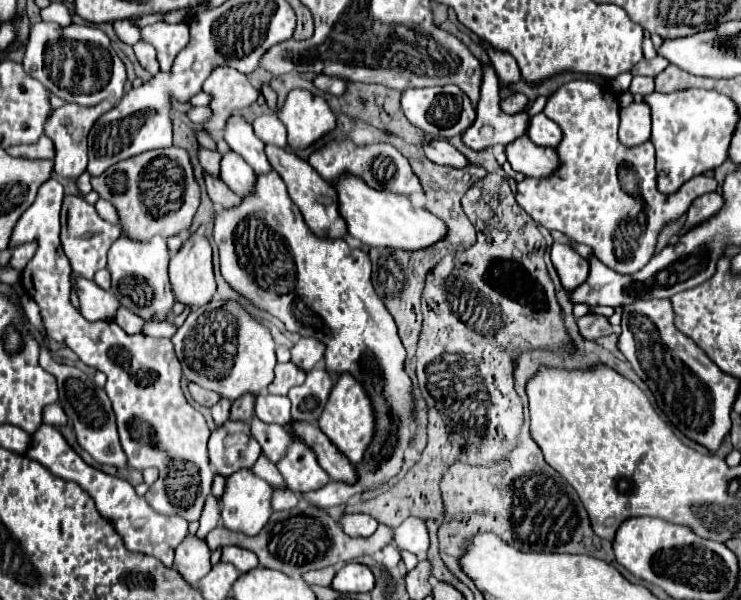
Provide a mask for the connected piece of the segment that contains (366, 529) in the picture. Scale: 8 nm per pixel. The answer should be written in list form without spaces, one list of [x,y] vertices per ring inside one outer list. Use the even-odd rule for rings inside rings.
[[[343,513],[339,517],[339,525],[351,537],[369,537],[369,535],[375,533],[379,523],[371,515],[367,515],[367,513],[351,513],[351,515]]]

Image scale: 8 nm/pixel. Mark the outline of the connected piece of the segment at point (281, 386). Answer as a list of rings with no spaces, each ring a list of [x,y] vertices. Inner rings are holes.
[[[277,363],[275,365],[275,379],[267,387],[269,393],[273,395],[287,395],[287,391],[299,383],[303,383],[305,371],[299,369],[295,363]]]

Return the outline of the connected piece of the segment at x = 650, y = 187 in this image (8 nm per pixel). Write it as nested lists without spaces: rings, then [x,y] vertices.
[[[569,81],[561,85],[555,93],[549,95],[547,105],[543,113],[555,121],[561,131],[563,139],[557,147],[557,155],[561,159],[559,171],[551,179],[527,179],[517,185],[515,199],[517,203],[545,229],[549,231],[561,231],[571,241],[589,245],[595,253],[595,257],[605,263],[607,267],[615,269],[617,273],[635,273],[639,267],[645,267],[645,263],[655,253],[655,243],[663,227],[667,227],[671,221],[679,219],[683,213],[687,213],[689,205],[697,197],[711,193],[717,189],[717,181],[706,175],[697,175],[687,181],[677,193],[663,195],[655,187],[655,151],[653,143],[641,143],[635,147],[627,147],[617,137],[619,127],[619,99],[617,93],[609,91],[607,87],[595,85],[593,81]]]

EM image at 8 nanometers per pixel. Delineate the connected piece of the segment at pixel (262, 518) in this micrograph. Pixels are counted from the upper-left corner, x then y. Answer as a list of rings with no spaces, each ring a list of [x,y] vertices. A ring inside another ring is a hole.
[[[239,469],[227,477],[225,493],[221,497],[221,519],[227,529],[241,531],[245,535],[257,535],[271,515],[271,485],[259,479],[249,469]]]

